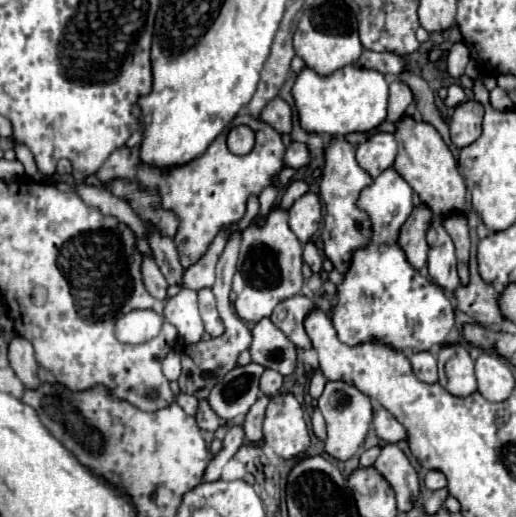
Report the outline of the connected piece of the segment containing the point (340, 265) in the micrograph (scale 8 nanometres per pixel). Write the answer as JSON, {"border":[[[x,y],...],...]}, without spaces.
{"border":[[[343,136],[329,138],[325,144],[325,166],[319,183],[319,196],[325,205],[323,251],[333,262],[335,270],[339,270],[341,274],[349,270],[353,252],[365,248],[371,242],[371,220],[361,208],[357,208],[359,192],[367,188],[371,182],[373,178],[365,174],[365,170],[361,170],[361,166],[355,160],[355,146],[349,144]]]}

